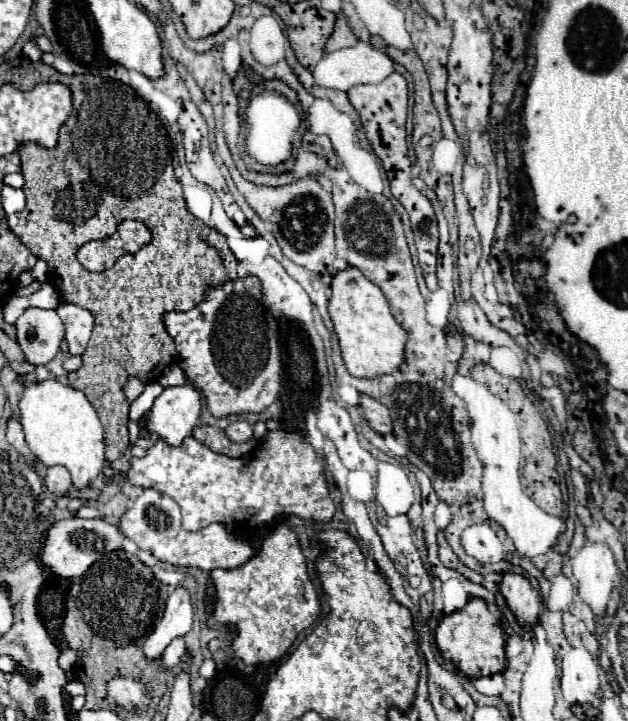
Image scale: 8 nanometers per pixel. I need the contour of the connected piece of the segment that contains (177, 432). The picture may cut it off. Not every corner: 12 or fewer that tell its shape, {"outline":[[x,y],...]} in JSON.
{"outline":[[169,386],[155,398],[147,428],[179,446],[199,424],[195,386]]}

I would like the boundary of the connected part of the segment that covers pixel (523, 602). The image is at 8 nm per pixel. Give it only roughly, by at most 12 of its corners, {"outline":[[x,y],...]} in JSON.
{"outline":[[503,572],[497,584],[525,630],[539,620],[541,598],[529,580]]}

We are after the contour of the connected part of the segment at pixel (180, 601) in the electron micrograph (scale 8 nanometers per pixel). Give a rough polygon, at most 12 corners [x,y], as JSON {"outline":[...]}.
{"outline":[[177,588],[143,644],[149,660],[193,624],[189,592]]}

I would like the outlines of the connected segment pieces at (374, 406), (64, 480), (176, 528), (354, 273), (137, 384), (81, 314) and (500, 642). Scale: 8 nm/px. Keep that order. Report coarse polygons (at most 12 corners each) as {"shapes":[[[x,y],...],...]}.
{"shapes":[[[361,394],[359,406],[379,434],[393,430],[387,406]],[[51,466],[45,486],[53,496],[63,496],[71,488],[65,466]],[[153,488],[121,532],[157,560],[233,570],[253,556],[223,524],[183,530],[177,502]],[[361,270],[333,276],[329,314],[351,376],[401,366],[407,332]],[[129,378],[125,382],[127,400],[135,400],[145,388],[141,380]],[[57,306],[69,354],[83,354],[93,330],[91,312]],[[481,598],[435,630],[467,678],[505,670],[501,622]]]}

